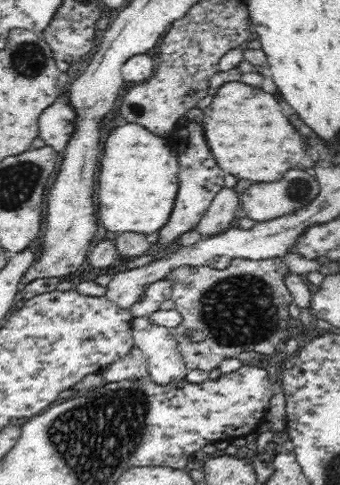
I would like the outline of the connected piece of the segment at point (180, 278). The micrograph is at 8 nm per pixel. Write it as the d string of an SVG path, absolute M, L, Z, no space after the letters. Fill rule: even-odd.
M281 258L233 259L225 270L205 264L193 268L183 266L171 272L167 279L173 281L172 299L182 322L170 331L177 339L186 367L209 373L219 367L225 358L236 357L241 352L270 358L277 354L277 344L287 338L288 309L294 302L283 283L289 274L289 268L281 263ZM187 330L203 330L205 339L191 343L183 335Z

